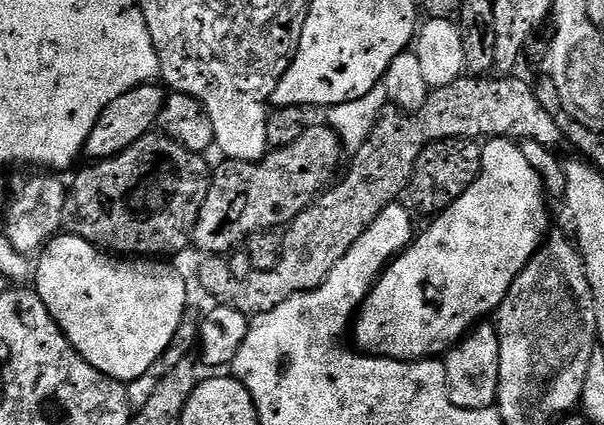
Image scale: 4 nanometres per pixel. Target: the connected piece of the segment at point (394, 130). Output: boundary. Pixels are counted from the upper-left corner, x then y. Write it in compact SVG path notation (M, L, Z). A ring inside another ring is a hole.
M463 76L443 88L430 90L424 104L412 112L386 105L371 136L367 136L367 144L352 155L353 163L349 171L348 166L344 171L345 179L343 174L340 181L330 185L289 223L275 268L254 270L247 276L236 278L224 257L209 256L197 270L202 288L214 298L214 303L235 308L247 316L271 312L271 308L279 308L283 300L319 288L327 280L331 268L347 256L351 244L371 228L375 216L408 191L415 164L423 148L432 141L506 137L510 140L533 139L550 148L562 145L563 135L554 115L540 106L530 83L513 78L517 76L493 77Z

